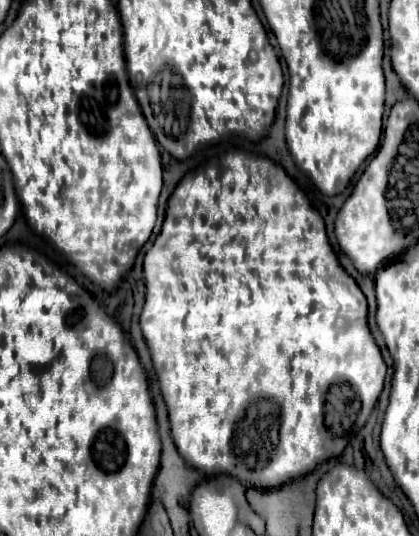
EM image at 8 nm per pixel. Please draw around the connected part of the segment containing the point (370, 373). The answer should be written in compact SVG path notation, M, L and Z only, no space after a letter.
M232 150L225 155L222 168L214 168L213 165L210 165L200 171L188 172L180 180L180 184L176 186L176 190L172 192L172 196L168 200L166 218L162 224L164 228L160 230L152 248L144 256L146 304L144 304L144 310L140 316L140 328L142 328L144 340L148 344L148 350L150 350L152 362L154 362L154 370L158 376L158 384L160 384L160 390L162 390L162 396L166 402L166 408L168 408L172 438L174 438L180 456L186 460L186 464L190 468L194 468L194 470L230 468L230 464L234 464L234 456L230 456L230 428L234 428L234 420L238 420L238 412L242 412L242 408L248 408L250 398L270 398L272 402L276 402L280 406L282 444L278 444L278 456L274 456L274 460L270 460L270 468L262 468L262 472L258 472L258 480L274 480L274 484L270 484L270 488L264 488L264 490L274 490L286 482L292 482L294 478L306 476L320 462L332 458L332 456L328 456L328 446L340 448L338 450L340 454L344 452L346 440L338 440L338 436L330 436L330 444L328 444L328 432L326 432L326 426L322 420L322 404L326 400L326 392L328 392L330 384L350 384L350 388L356 392L356 396L362 402L362 410L360 410L358 418L360 418L360 422L364 422L364 420L368 420L368 416L384 388L386 364L384 364L380 348L372 340L372 334L366 324L366 314L368 314L366 298L364 298L362 290L360 290L360 300L350 290L348 284L354 284L354 280L350 282L348 274L344 270L340 272L342 266L338 264L338 258L332 252L332 246L328 244L324 220L310 206L306 194L288 178L288 174L278 164L270 162L268 158L246 154L241 150Z

